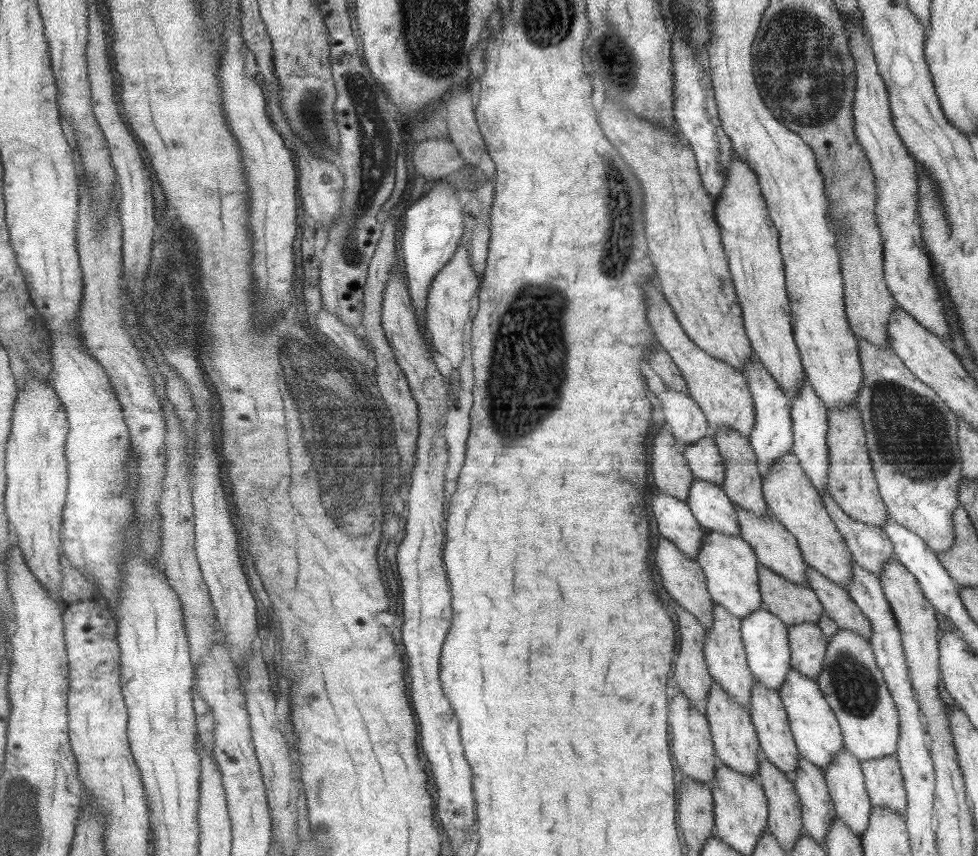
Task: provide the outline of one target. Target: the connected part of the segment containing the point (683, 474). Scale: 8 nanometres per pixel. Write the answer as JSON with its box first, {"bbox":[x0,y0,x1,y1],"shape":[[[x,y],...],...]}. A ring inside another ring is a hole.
{"bbox":[650,426,695,503],"shape":[[[666,426],[655,428],[650,467],[654,484],[659,490],[686,503],[695,476],[687,464],[681,447]]]}

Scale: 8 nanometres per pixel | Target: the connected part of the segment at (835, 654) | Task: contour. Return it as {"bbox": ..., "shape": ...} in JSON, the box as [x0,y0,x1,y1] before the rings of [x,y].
{"bbox":[817,627,900,763],"shape":[[[838,627],[838,634],[834,634],[827,644],[824,666],[817,682],[841,726],[845,748],[861,763],[896,754],[900,736],[899,712],[869,640],[862,634]]]}

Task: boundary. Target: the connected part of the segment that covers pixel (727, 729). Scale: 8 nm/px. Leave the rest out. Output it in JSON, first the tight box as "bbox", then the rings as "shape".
{"bbox":[705,680,760,777],"shape":[[[713,680],[710,686],[710,694],[706,698],[705,705],[705,714],[709,720],[718,758],[738,774],[757,777],[758,768],[760,768],[760,758],[758,758],[760,743],[750,712],[744,706],[740,706],[736,700],[732,700],[716,680]]]}

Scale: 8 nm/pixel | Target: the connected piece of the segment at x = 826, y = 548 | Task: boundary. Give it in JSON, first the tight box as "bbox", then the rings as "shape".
{"bbox":[762,450,853,587],"shape":[[[793,450],[780,456],[778,462],[770,468],[770,472],[762,478],[762,492],[770,514],[797,538],[806,564],[824,574],[832,583],[848,587],[853,580],[852,553],[829,516],[821,494],[818,494],[812,480],[806,476]]]}

